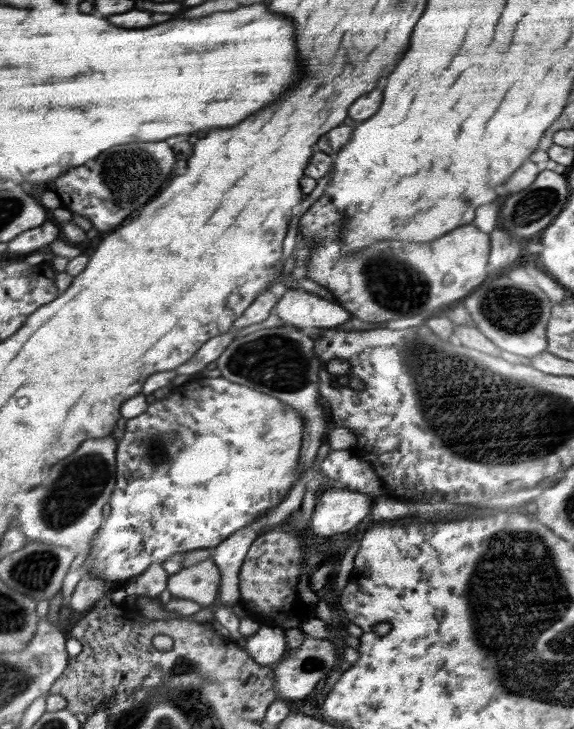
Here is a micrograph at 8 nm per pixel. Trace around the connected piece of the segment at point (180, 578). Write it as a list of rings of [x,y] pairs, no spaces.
[[[209,556],[202,562],[197,562],[170,575],[166,590],[173,598],[193,600],[202,607],[208,607],[218,596],[220,571]]]

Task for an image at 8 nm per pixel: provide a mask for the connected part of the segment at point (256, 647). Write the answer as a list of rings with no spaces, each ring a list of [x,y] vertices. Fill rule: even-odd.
[[[261,626],[258,631],[245,637],[245,651],[260,666],[274,666],[287,652],[285,631],[279,626]]]

